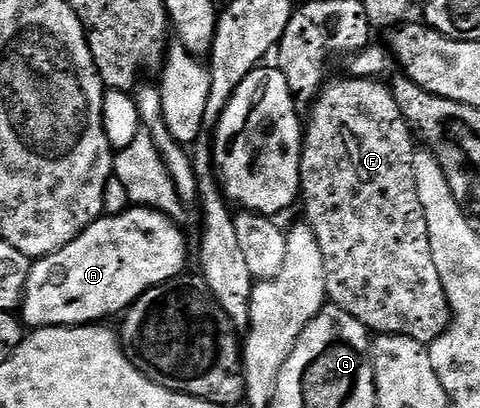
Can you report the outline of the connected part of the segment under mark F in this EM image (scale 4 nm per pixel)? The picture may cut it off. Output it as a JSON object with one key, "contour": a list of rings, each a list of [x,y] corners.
{"contour":[[[344,76],[341,82],[329,81],[316,97],[310,107],[312,119],[307,119],[306,129],[302,134],[300,151],[300,192],[304,202],[304,214],[314,236],[318,240],[318,248],[322,248],[322,260],[326,264],[326,288],[331,305],[342,308],[354,316],[370,332],[381,334],[397,334],[410,336],[410,340],[418,340],[431,344],[448,327],[450,315],[446,292],[442,288],[442,280],[438,276],[438,268],[434,265],[434,255],[430,252],[430,232],[426,228],[426,216],[422,212],[422,200],[418,200],[418,184],[414,180],[414,156],[418,149],[414,141],[414,131],[402,116],[398,108],[398,100],[394,100],[391,89],[383,86],[383,81],[370,78],[354,78]]]}

